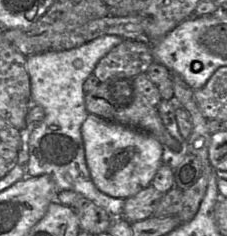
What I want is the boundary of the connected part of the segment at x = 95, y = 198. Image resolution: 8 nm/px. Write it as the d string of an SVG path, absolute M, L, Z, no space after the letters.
M105 35L73 49L30 55L26 63L32 102L41 106L45 112L43 121L25 134L29 150L26 175L49 175L58 191L72 190L80 193L102 207L111 217L122 216L125 199L103 193L90 176L81 134L82 124L88 116L83 84L100 59L124 40L117 35Z

